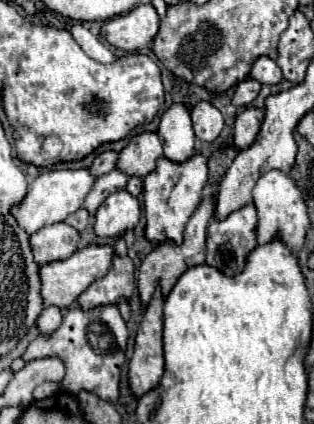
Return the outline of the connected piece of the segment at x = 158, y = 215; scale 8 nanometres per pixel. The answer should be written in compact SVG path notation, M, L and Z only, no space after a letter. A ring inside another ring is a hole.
M192 156L184 164L174 164L160 158L156 170L144 178L144 214L146 214L146 240L154 244L174 242L182 244L182 232L202 200L202 188L208 182L208 168L204 156Z

